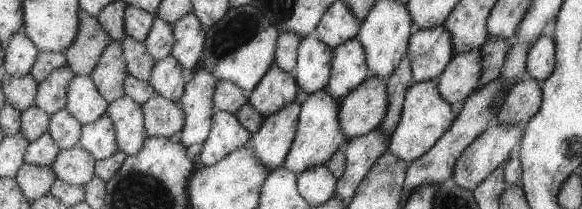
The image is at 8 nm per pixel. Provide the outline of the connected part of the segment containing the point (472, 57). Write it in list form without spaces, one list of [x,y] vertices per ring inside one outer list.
[[[471,50],[456,54],[452,64],[437,78],[441,96],[445,98],[459,114],[467,100],[479,89],[483,76],[482,50]]]

